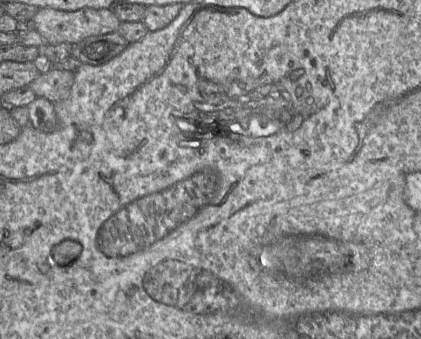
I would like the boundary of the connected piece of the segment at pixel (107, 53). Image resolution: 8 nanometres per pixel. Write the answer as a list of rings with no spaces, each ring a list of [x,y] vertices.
[[[119,32],[92,36],[73,44],[72,56],[85,65],[101,65],[119,55],[129,44]]]

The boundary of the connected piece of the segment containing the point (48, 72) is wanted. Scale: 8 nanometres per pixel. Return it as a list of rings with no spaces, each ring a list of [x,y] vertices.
[[[42,67],[41,73],[30,83],[29,87],[37,97],[46,98],[55,104],[69,96],[74,74],[71,71]]]

